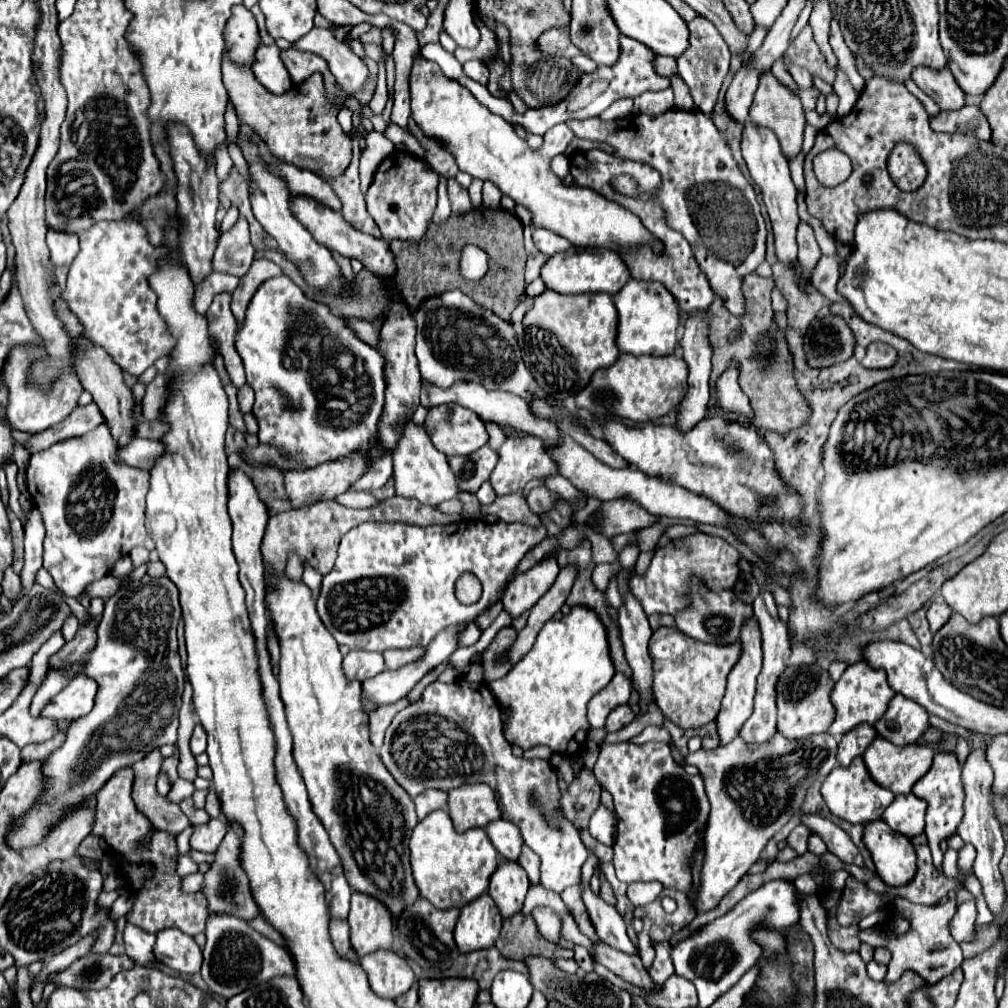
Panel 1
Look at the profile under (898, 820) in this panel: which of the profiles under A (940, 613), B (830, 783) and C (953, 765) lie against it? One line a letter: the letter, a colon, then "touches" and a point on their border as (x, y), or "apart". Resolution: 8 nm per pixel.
A: apart
B: touches (887, 806)
C: touches (925, 810)

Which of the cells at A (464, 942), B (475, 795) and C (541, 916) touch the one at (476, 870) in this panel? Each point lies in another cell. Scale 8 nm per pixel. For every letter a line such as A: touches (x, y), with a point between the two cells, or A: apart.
A: touches (474, 899)
B: touches (454, 827)
C: apart

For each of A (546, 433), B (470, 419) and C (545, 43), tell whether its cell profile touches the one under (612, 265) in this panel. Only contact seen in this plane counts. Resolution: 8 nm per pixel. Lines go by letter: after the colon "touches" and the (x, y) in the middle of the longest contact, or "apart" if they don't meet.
A: apart
B: apart
C: apart

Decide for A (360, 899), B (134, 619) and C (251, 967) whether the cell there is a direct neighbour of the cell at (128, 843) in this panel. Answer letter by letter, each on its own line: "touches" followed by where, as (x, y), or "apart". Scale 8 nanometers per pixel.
A: apart
B: touches (110, 777)
C: touches (205, 923)

